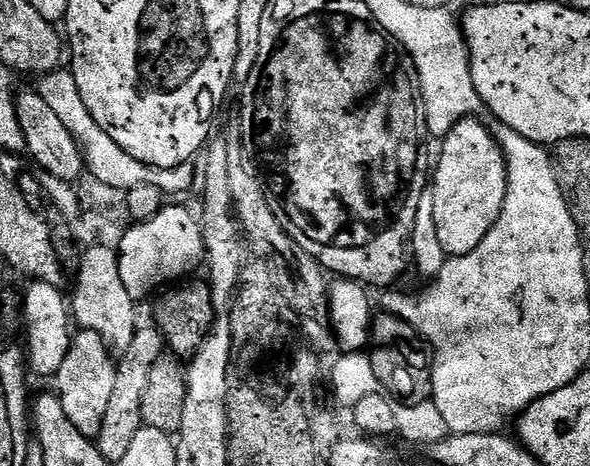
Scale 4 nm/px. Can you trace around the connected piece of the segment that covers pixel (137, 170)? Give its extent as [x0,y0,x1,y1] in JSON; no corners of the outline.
[37,69,187,193]

